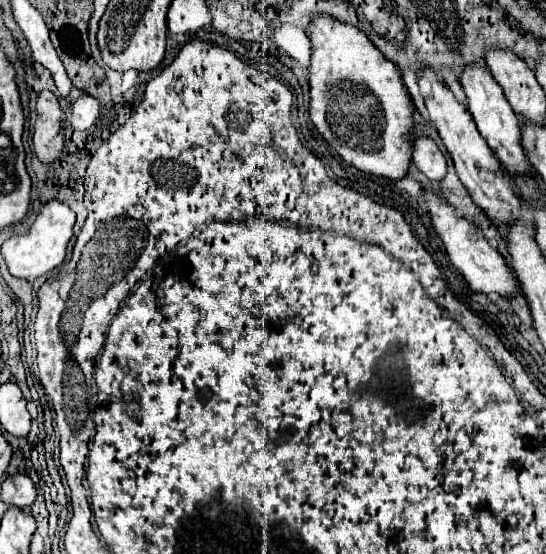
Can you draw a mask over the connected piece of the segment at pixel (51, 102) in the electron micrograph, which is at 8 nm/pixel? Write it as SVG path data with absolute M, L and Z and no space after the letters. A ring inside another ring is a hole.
M42 91L36 103L38 121L34 125L34 153L42 163L56 161L64 151L64 111L52 91Z

